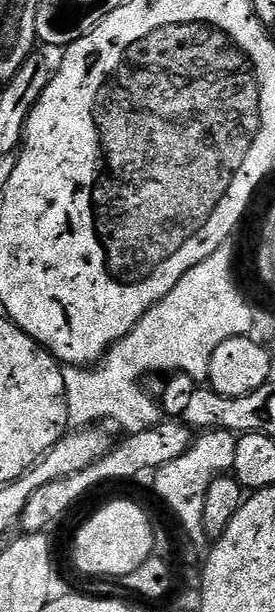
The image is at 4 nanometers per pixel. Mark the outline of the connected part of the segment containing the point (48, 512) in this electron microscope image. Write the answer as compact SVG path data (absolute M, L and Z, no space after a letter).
M163 420L150 430L127 435L122 440L124 441L118 442L88 468L38 488L38 491L34 492L30 500L27 501L26 508L20 514L19 527L23 527L22 530L25 533L43 533L49 529L50 523L68 511L82 496L98 484L108 480L134 478L144 470L152 472L159 469L162 464L173 463L192 446L194 432L191 427L181 421Z

